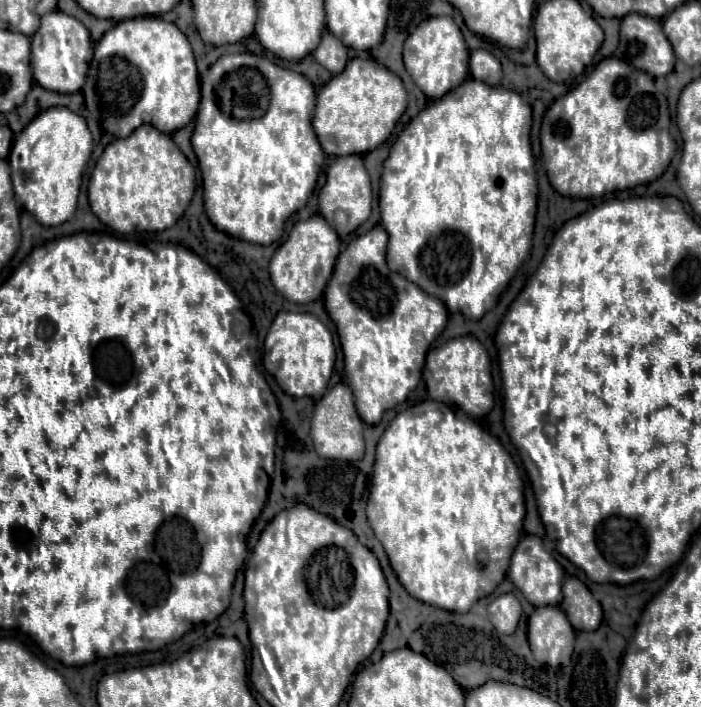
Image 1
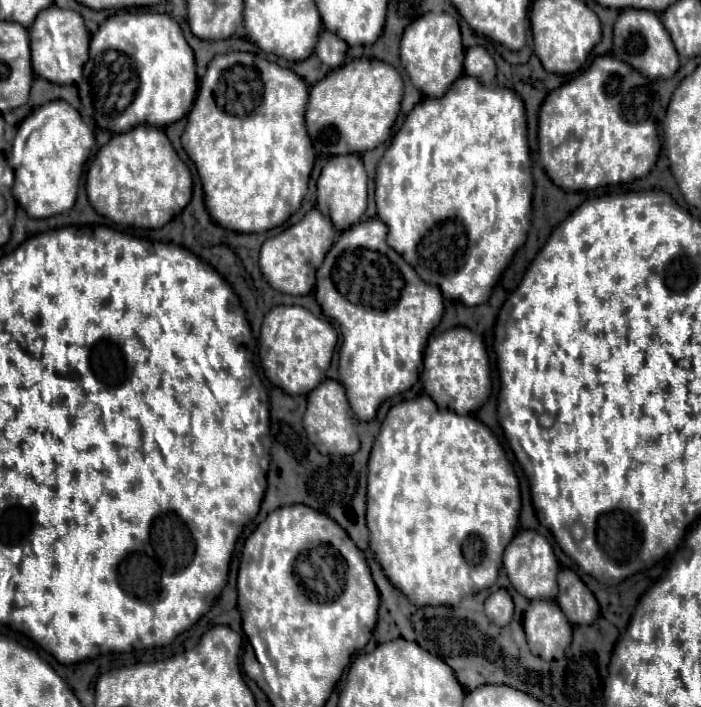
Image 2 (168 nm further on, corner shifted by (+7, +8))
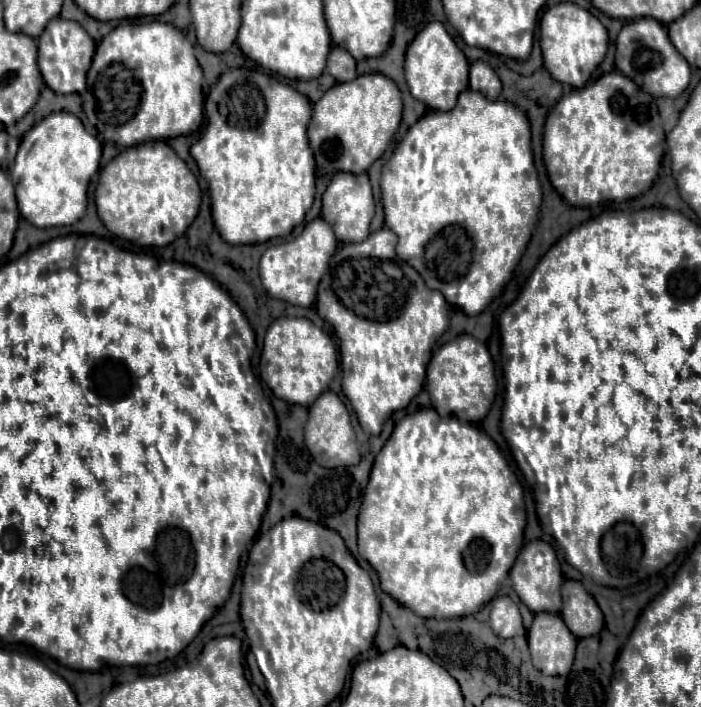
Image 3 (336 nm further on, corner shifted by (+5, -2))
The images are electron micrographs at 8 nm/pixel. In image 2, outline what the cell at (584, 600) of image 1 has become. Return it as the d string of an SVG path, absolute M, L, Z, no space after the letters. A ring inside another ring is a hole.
M564 568L558 576L560 594L556 602L572 624L592 624L598 618L600 606L580 576Z

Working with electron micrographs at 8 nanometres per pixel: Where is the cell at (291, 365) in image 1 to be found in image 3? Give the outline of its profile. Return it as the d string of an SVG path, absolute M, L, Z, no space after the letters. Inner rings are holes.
M278 318L270 324L262 350L260 376L276 398L288 404L310 406L330 384L338 370L334 340L308 318Z

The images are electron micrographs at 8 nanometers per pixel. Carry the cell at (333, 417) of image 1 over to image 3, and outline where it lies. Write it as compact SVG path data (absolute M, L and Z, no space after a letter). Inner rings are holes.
M324 392L318 402L310 406L310 418L304 428L304 442L312 454L312 458L324 466L324 468L338 468L338 466L350 466L360 462L360 448L356 434L350 424L350 414L344 402L334 392Z

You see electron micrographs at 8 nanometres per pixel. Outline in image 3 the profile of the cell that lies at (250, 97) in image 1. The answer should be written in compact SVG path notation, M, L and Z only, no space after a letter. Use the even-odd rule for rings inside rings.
M246 68L224 72L204 102L206 128L202 138L192 144L190 154L200 174L210 184L212 220L220 236L230 244L258 244L288 236L294 226L304 222L314 202L314 156L308 146L306 126L312 116L312 102L296 88L276 78Z

